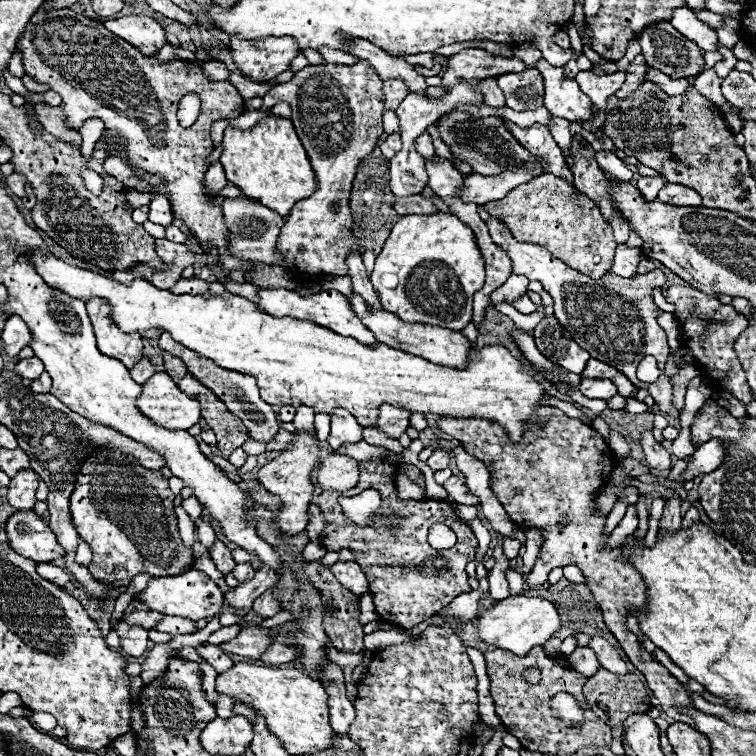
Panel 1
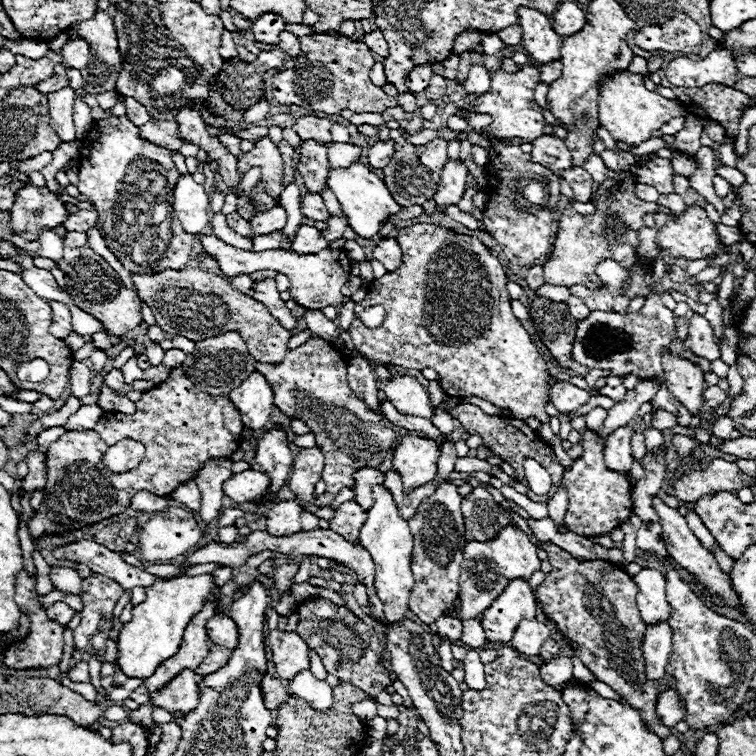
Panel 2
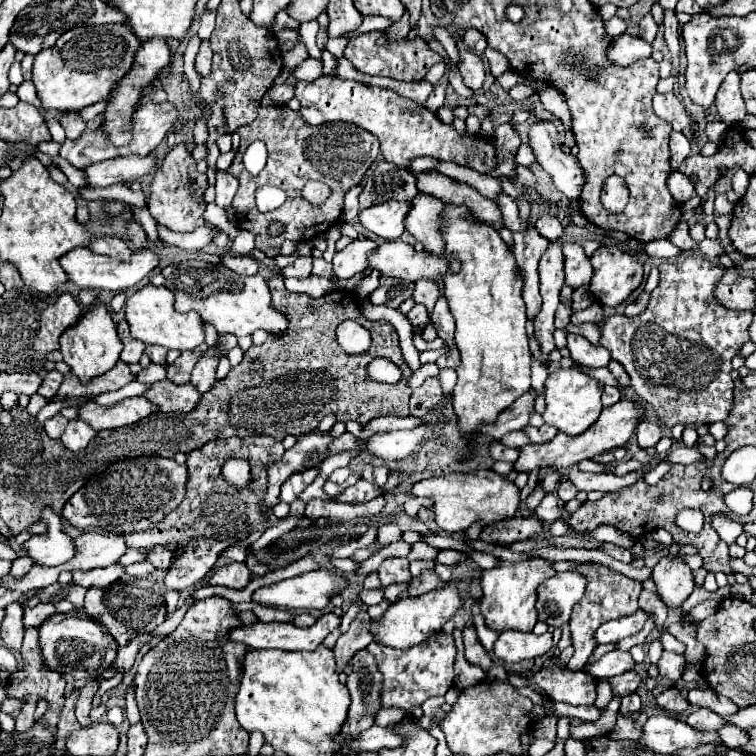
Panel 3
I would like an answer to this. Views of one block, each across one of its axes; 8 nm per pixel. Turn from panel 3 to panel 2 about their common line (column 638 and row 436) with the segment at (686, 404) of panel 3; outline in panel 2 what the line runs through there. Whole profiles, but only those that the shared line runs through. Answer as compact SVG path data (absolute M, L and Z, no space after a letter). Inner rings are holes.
M308 338L302 346L288 350L286 358L278 366L256 362L256 370L266 374L270 386L274 386L274 406L288 418L302 420L316 436L316 446L326 458L322 480L328 490L316 496L314 506L324 508L336 498L342 488L354 488L354 472L360 468L378 468L388 450L396 442L396 432L388 426L382 410L372 412L364 400L360 400L346 378L346 360L324 338Z

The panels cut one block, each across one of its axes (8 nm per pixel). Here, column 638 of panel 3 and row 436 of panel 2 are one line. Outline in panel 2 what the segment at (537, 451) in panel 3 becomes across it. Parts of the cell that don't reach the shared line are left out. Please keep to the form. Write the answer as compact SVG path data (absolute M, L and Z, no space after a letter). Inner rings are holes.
M404 436L396 444L392 468L400 474L406 494L434 480L438 456L436 442L422 436Z

